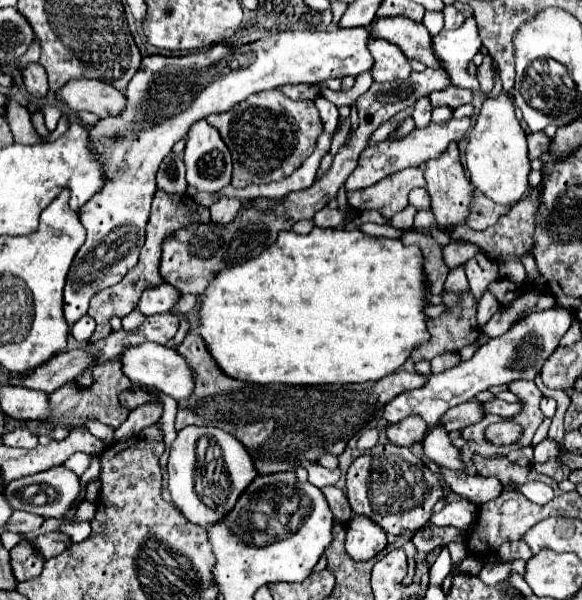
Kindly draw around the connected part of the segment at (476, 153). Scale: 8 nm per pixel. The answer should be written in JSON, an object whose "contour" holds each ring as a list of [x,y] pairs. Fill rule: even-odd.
{"contour":[[[500,94],[498,98],[488,98],[484,102],[476,126],[472,126],[468,132],[466,166],[472,186],[496,204],[516,204],[530,190],[530,158],[526,132],[514,116],[512,102],[506,94]]]}

